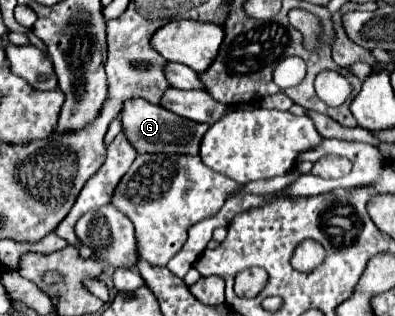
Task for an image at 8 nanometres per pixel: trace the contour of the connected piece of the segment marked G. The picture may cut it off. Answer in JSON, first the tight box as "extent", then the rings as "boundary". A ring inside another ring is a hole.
{"extent":[122,98,210,156],"boundary":[[[140,98],[128,100],[124,104],[122,126],[124,126],[124,132],[128,134],[128,140],[140,154],[164,152],[164,154],[194,154],[194,156],[198,154],[198,146],[200,146],[204,132],[208,132],[208,128],[210,128],[210,124],[196,124],[192,120],[186,120],[182,116],[176,116],[176,114],[164,110],[158,104],[144,102]]]}

